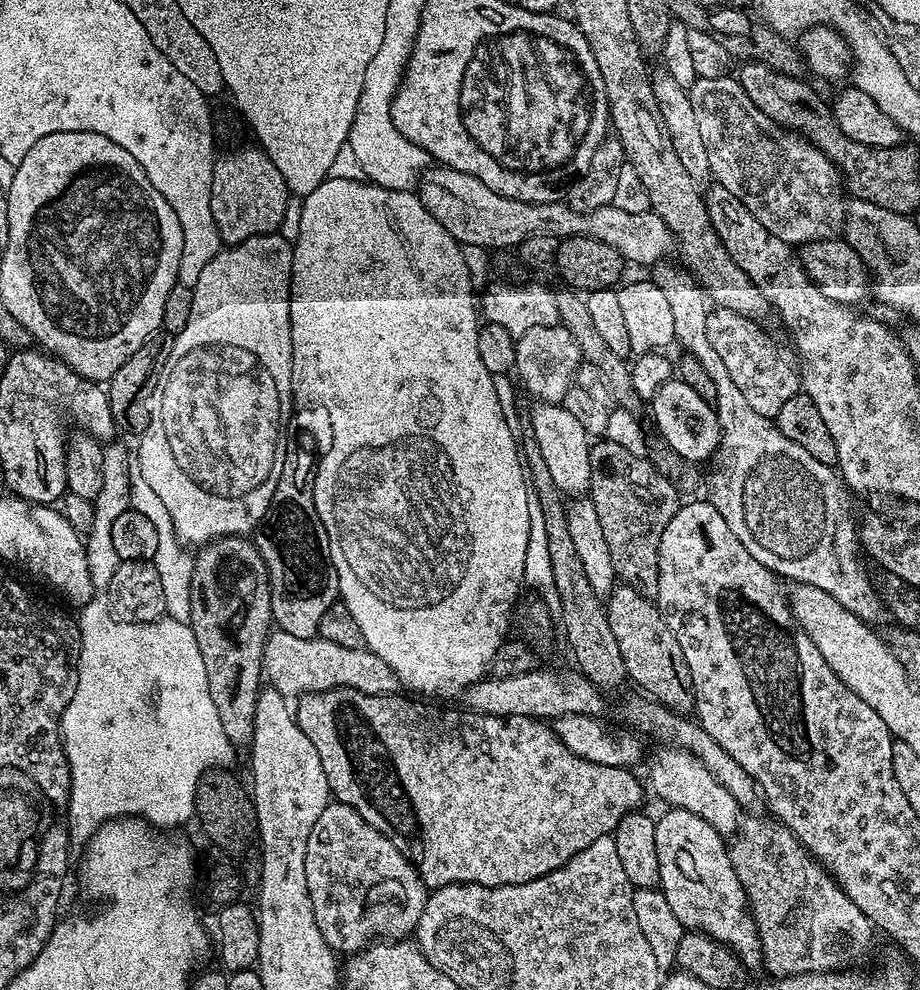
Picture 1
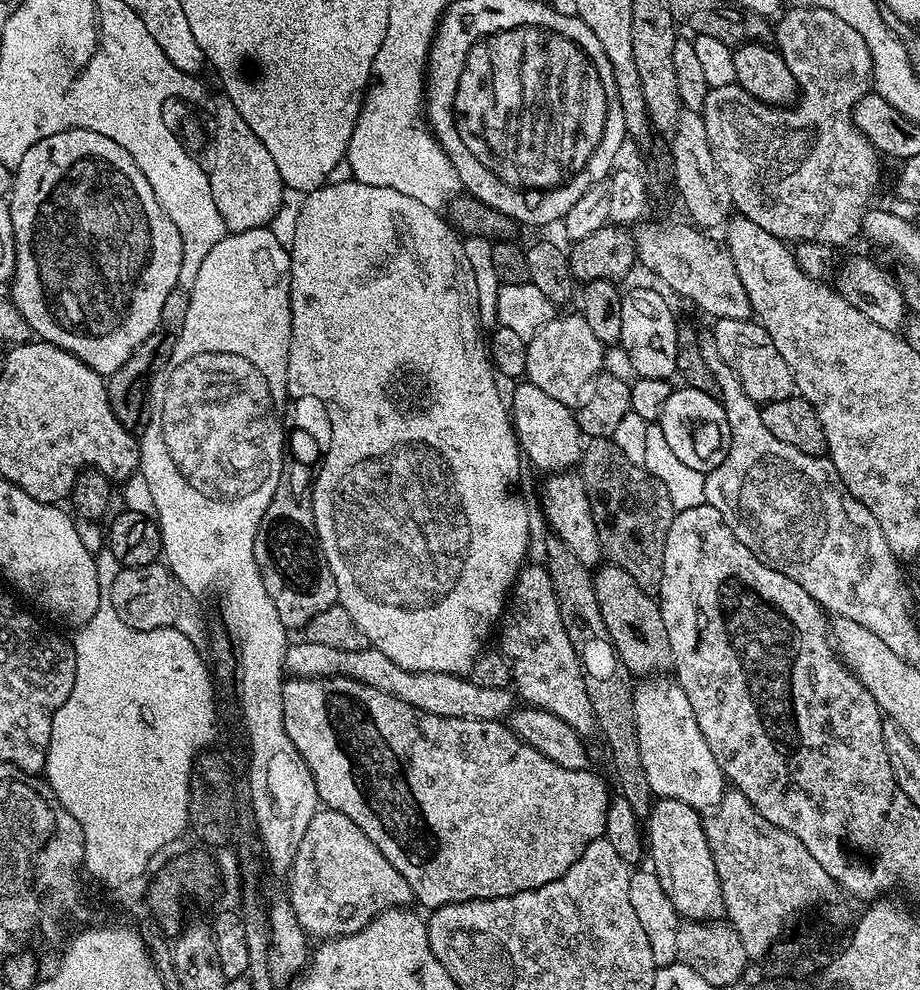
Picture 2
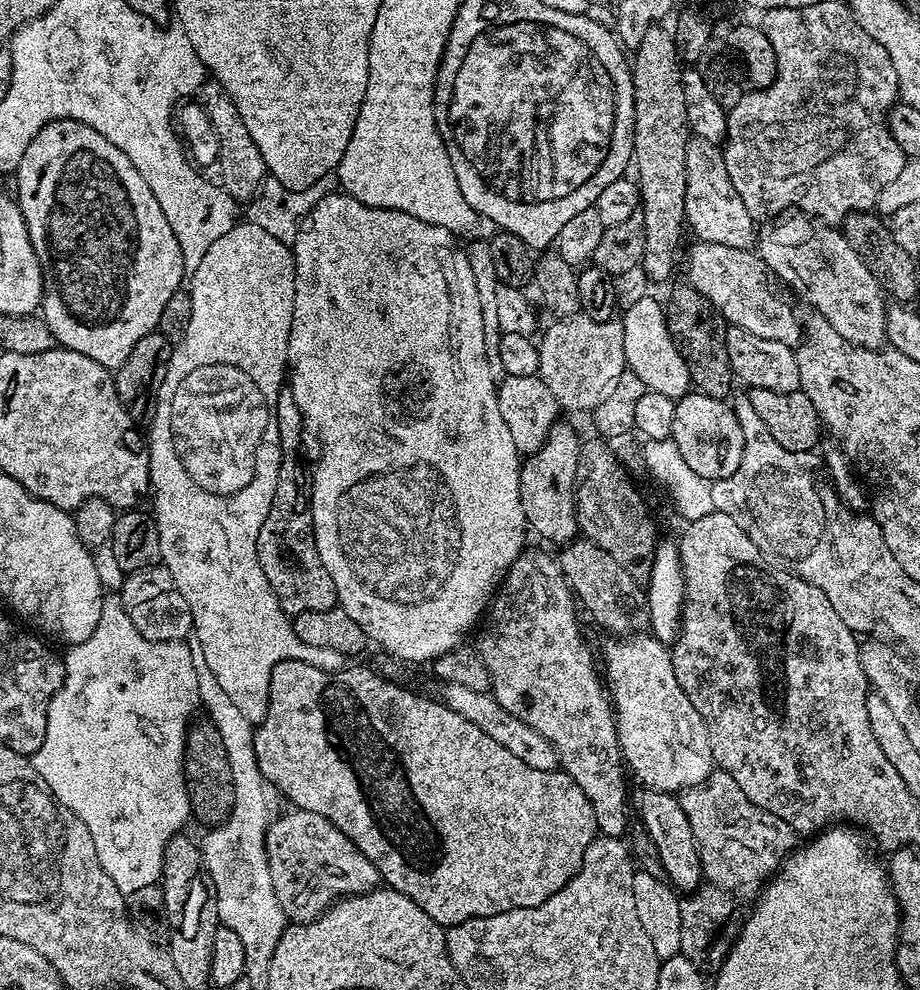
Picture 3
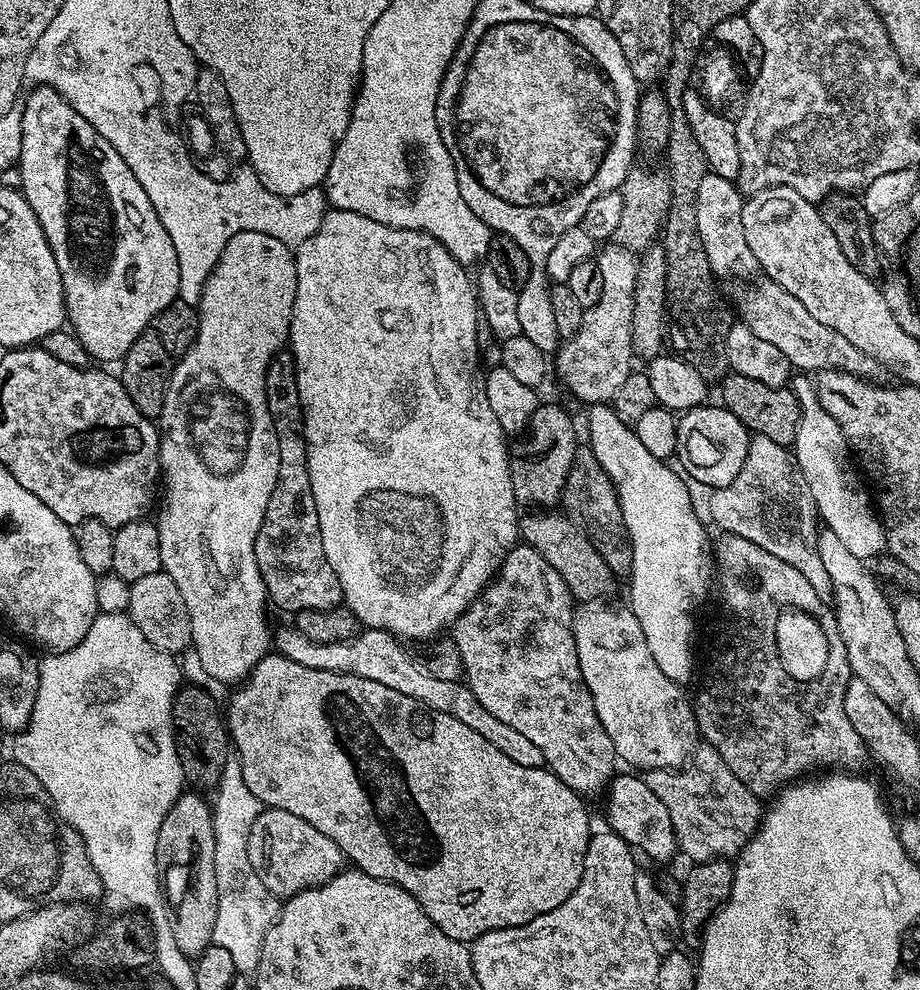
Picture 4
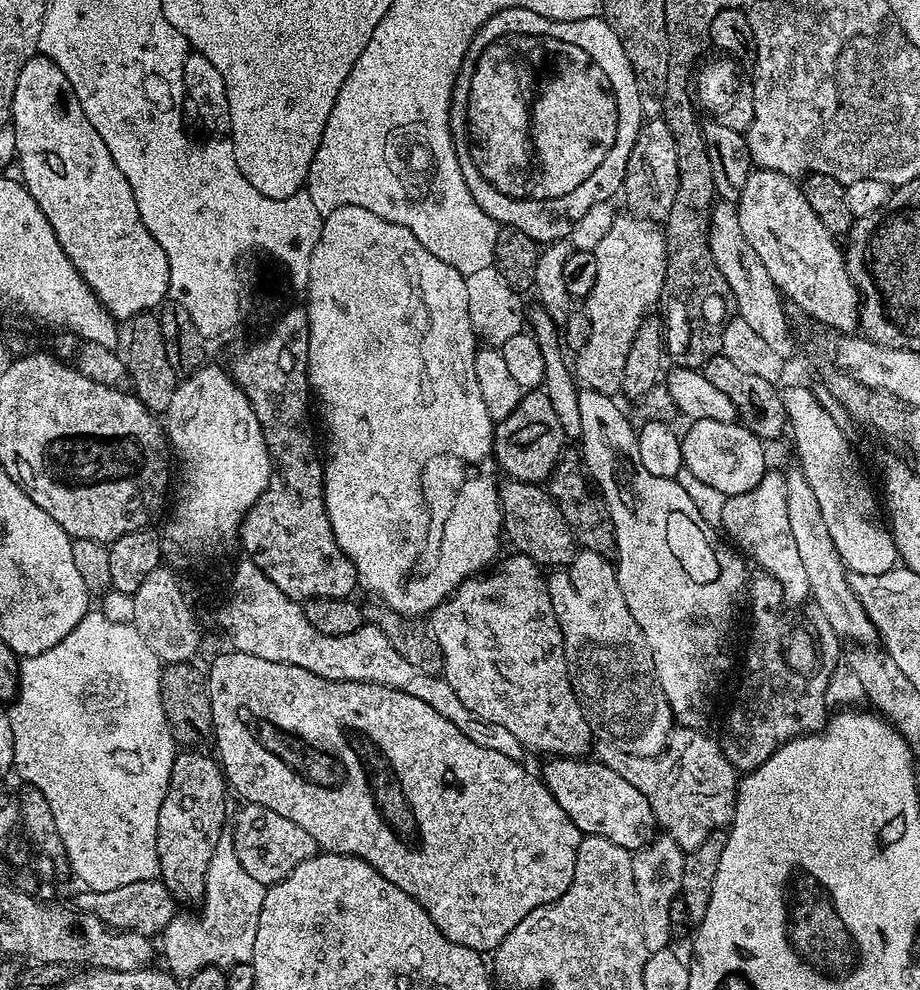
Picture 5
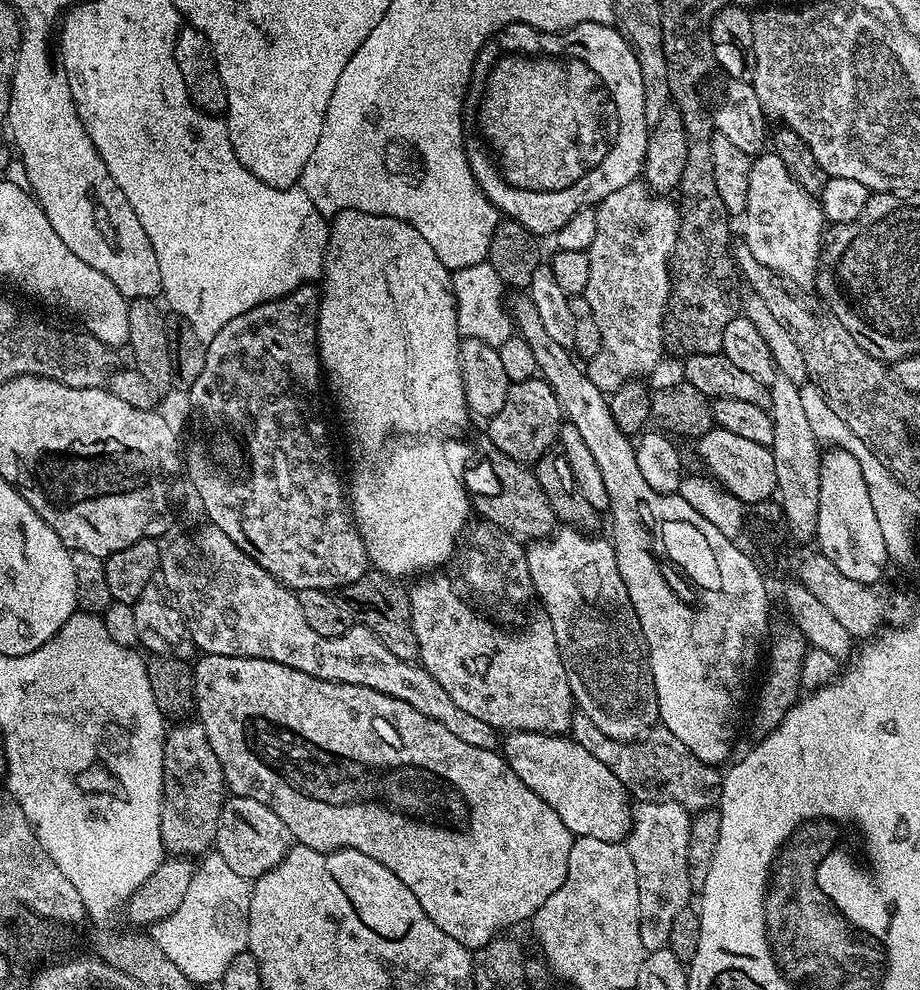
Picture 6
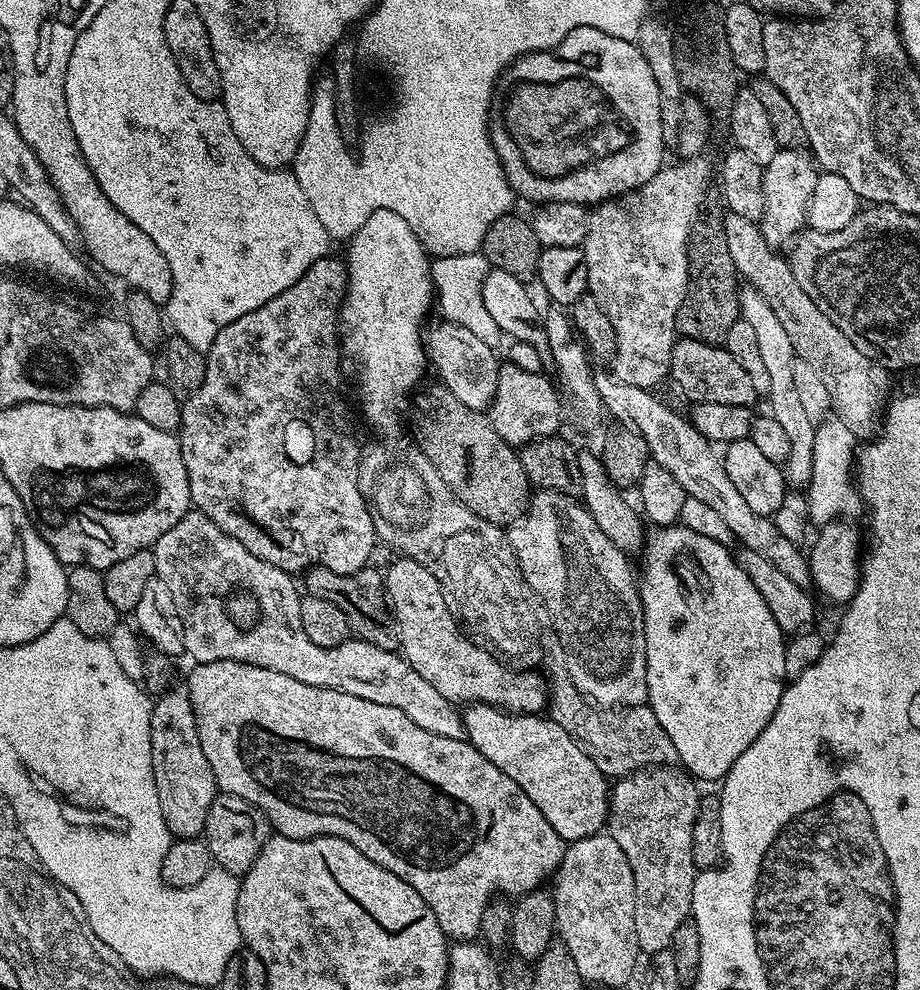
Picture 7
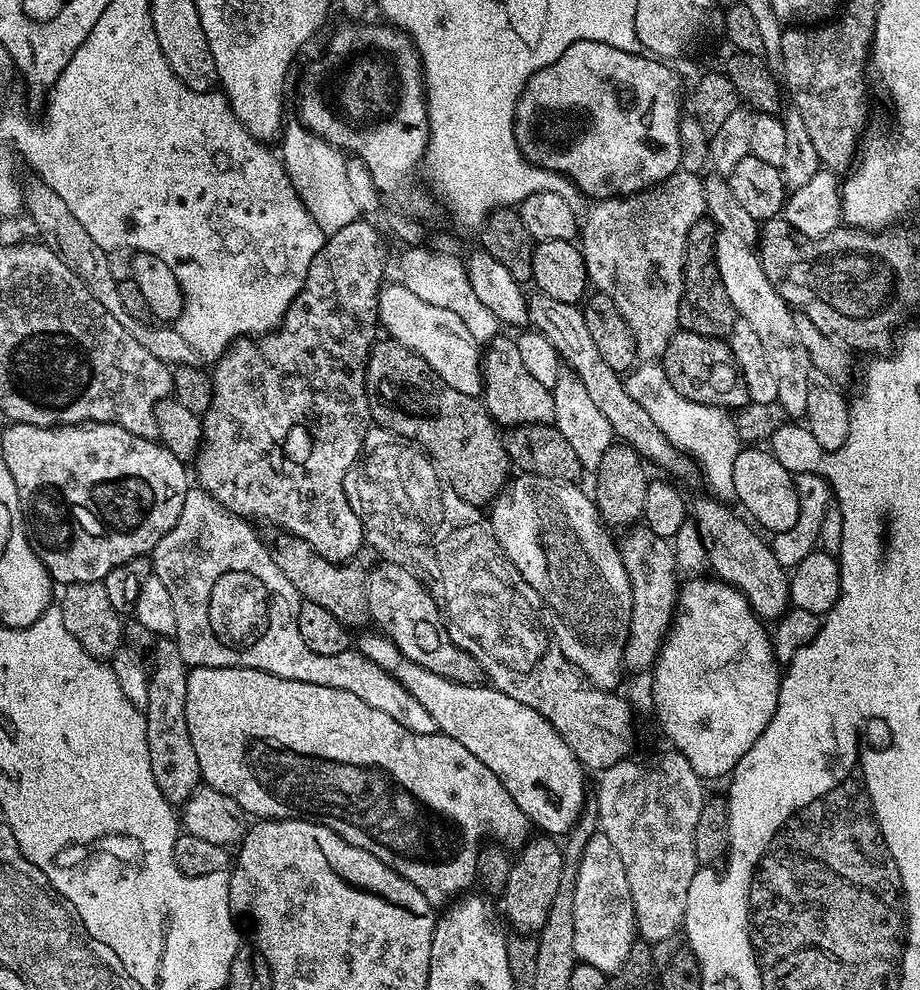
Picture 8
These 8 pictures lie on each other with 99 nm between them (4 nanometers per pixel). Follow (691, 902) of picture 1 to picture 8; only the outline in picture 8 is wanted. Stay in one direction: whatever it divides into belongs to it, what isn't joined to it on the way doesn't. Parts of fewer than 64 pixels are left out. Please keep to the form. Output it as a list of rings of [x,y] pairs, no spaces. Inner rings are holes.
[[[371,631],[362,633],[357,640],[355,637],[355,651],[402,682],[402,686],[430,710],[430,718],[434,718],[443,735],[454,738],[454,742],[462,742],[474,758],[492,770],[502,786],[506,786],[510,798],[518,802],[518,810],[526,814],[529,825],[536,827],[537,824],[541,833],[553,838],[563,837],[576,825],[586,803],[586,769],[570,746],[566,746],[562,734],[558,734],[542,714],[530,710],[530,706],[522,706],[518,698],[510,698],[510,694],[502,694],[497,688],[483,683],[456,684],[450,678],[442,678],[442,674],[434,674],[434,670],[410,662],[383,632]]]

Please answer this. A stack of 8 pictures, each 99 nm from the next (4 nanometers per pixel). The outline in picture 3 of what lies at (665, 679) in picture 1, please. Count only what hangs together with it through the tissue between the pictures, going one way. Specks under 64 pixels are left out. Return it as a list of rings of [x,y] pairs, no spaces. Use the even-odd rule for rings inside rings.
[[[577,538],[559,549],[558,559],[579,607],[585,608],[608,634],[636,634],[647,625],[648,609],[641,585],[602,546]]]

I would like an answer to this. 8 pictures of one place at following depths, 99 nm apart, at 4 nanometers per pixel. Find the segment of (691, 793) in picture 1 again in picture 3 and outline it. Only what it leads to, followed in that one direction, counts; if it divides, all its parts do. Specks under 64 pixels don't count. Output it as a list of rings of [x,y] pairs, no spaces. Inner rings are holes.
[[[620,634],[608,638],[604,644],[602,676],[616,717],[616,733],[623,763],[631,775],[633,772],[641,780],[644,788],[679,794],[685,788],[698,786],[712,773],[714,761],[706,726],[698,710],[694,710],[694,702],[690,702],[682,686],[678,686],[669,645],[663,644],[651,634]]]

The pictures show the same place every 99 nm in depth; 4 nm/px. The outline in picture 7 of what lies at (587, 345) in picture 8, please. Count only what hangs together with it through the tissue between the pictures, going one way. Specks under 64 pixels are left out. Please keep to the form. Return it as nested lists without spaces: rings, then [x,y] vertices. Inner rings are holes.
[[[601,371],[595,373],[594,382],[603,411],[607,415],[609,412],[613,421],[633,428],[646,442],[649,457],[666,470],[670,470],[675,481],[685,490],[686,496],[706,502],[707,506],[726,522],[726,526],[744,548],[762,554],[762,558],[767,558],[777,570],[782,570],[782,574],[786,574],[790,582],[794,582],[799,588],[807,589],[812,583],[811,571],[808,568],[809,557],[804,552],[800,553],[801,545],[797,541],[786,538],[786,534],[778,530],[773,517],[754,514],[754,510],[746,506],[742,494],[738,494],[734,482],[730,482],[730,474],[726,474],[721,453],[712,441],[707,440],[695,428],[691,419],[684,417],[683,420],[649,389],[620,383],[611,373]]]

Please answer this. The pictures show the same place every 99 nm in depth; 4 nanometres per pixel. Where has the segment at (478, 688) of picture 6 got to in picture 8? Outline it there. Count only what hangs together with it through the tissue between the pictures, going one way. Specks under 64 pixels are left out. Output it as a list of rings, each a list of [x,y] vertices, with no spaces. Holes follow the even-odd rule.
[[[402,564],[377,565],[373,572],[367,573],[366,586],[368,614],[374,624],[376,620],[375,627],[389,636],[410,662],[418,662],[418,666],[426,666],[426,670],[434,670],[434,674],[442,674],[442,678],[450,678],[456,684],[481,683],[480,663],[450,638],[434,598],[422,581]]]

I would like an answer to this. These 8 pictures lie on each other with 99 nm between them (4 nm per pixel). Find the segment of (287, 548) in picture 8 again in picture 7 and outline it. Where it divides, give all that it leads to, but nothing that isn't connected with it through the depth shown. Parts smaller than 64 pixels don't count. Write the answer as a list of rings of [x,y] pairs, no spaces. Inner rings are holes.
[[[319,566],[309,568],[303,573],[302,588],[309,596],[326,598],[326,602],[338,606],[342,614],[346,614],[346,622],[350,622],[353,633],[359,639],[370,642],[379,648],[395,649],[398,644],[396,626],[392,619],[388,597],[384,591],[384,572],[369,566],[354,574],[334,574],[334,570],[326,570]]]

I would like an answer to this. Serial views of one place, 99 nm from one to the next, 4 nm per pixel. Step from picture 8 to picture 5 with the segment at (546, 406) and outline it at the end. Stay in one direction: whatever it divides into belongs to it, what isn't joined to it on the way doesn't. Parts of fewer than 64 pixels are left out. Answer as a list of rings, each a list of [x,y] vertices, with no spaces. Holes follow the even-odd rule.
[[[543,390],[525,391],[518,406],[514,406],[507,418],[495,425],[494,431],[496,437],[492,451],[499,471],[505,477],[521,480],[523,484],[543,485],[560,463],[565,451],[566,437],[562,425]]]

